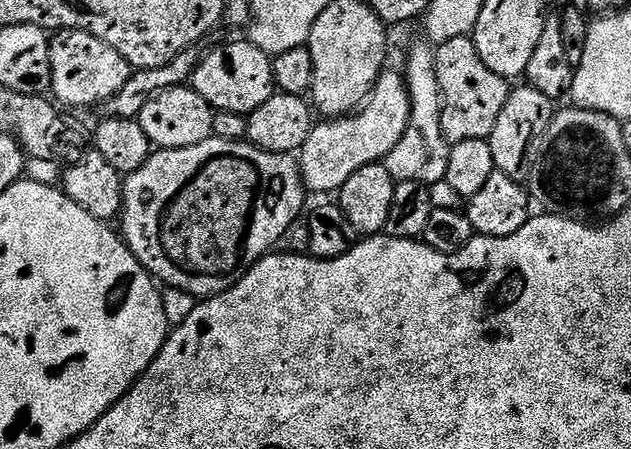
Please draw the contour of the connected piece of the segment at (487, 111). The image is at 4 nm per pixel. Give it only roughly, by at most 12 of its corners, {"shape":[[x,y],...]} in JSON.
{"shape":[[466,35],[435,48],[449,144],[488,139],[509,80]]}

